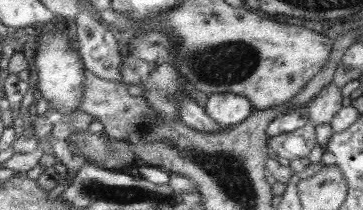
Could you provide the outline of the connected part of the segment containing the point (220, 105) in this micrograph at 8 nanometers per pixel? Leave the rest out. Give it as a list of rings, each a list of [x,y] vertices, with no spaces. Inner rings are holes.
[[[234,93],[211,94],[205,105],[205,112],[221,126],[237,126],[245,122],[257,109],[252,100]]]

